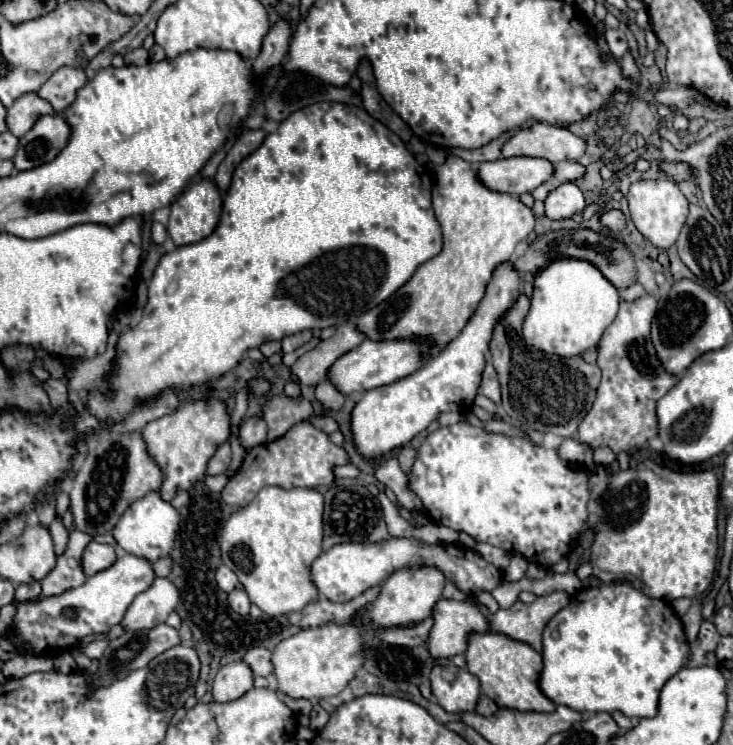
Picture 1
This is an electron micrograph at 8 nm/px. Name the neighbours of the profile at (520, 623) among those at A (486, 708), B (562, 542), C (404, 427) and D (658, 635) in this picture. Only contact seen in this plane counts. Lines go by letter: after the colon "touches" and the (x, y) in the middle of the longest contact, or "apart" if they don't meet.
A: apart
B: apart
C: apart
D: touches (549, 621)

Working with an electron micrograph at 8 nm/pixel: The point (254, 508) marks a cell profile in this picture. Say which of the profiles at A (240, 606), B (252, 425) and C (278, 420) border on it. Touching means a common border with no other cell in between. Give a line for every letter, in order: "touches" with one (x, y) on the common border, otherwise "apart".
A: touches (246, 593)
B: apart
C: apart

